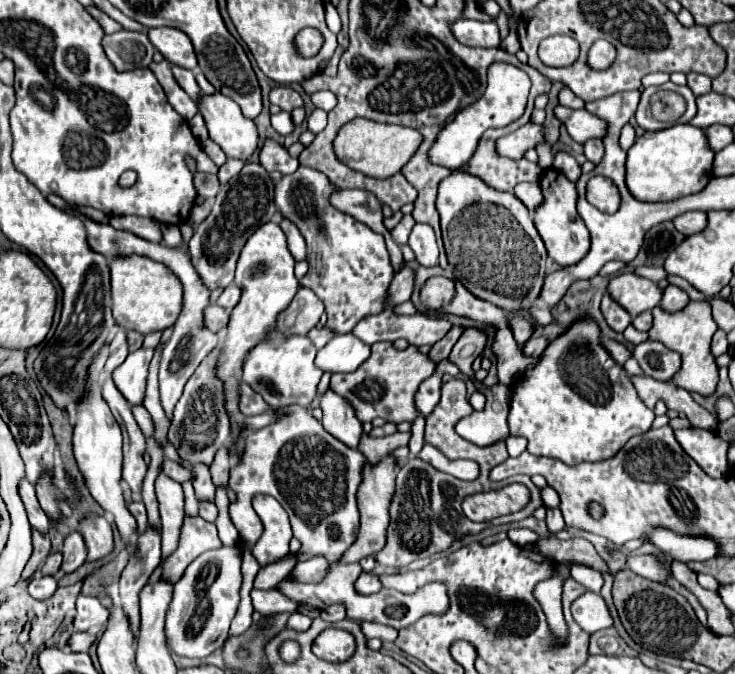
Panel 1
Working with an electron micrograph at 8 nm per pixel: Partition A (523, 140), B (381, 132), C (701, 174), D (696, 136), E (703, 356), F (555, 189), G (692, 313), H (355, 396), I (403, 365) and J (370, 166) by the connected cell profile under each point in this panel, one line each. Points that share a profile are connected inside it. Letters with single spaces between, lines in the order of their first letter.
A
B J
C D
E G
F
H I

